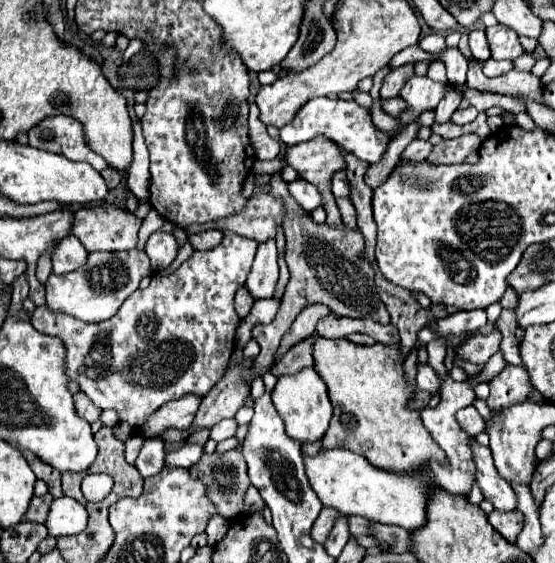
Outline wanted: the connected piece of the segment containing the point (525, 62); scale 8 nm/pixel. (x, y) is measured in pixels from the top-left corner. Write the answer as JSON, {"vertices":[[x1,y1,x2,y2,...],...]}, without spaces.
{"vertices":[[523,53,521,57,517,57,517,59,513,61,513,67,519,69,519,71,531,71,533,65,535,65,535,57,533,57,531,53]]}

